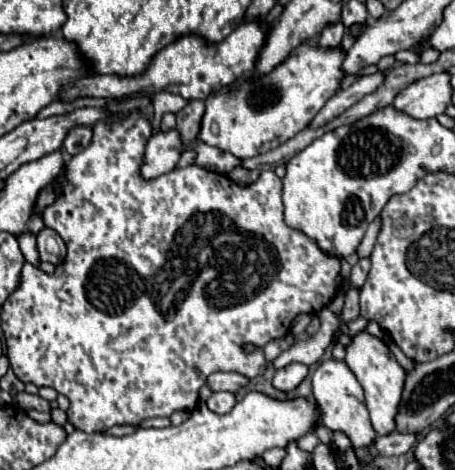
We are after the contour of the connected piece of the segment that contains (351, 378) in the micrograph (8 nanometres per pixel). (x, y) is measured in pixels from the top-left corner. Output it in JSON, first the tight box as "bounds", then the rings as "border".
{"bounds":[312,359,376,447],"border":[[[328,359],[320,363],[316,369],[316,377],[312,377],[312,397],[318,403],[318,411],[322,413],[322,425],[332,431],[344,431],[352,447],[372,447],[372,439],[376,439],[376,431],[368,419],[368,409],[364,403],[364,389],[360,387],[356,375],[350,371],[346,361]]]}

